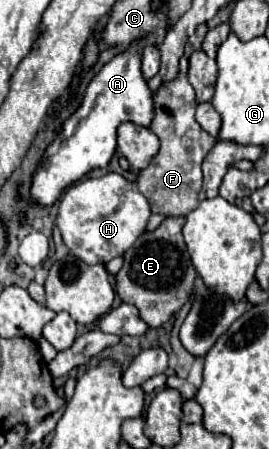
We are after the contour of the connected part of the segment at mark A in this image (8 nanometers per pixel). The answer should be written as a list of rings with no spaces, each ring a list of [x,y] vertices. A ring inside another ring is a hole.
[[[128,50],[114,56],[88,84],[86,94],[78,110],[64,122],[62,132],[46,148],[44,160],[32,178],[32,198],[38,204],[50,206],[60,196],[64,188],[84,178],[90,170],[102,168],[110,162],[116,150],[116,130],[122,122],[130,120],[140,126],[150,126],[154,120],[154,94],[150,92],[142,70],[140,58],[132,56]]]

